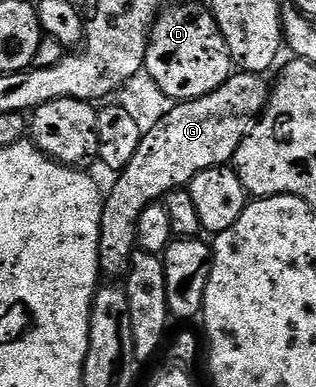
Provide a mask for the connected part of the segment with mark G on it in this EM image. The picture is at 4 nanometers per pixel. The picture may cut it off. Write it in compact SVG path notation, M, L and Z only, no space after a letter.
M235 71L230 74L216 91L204 95L200 99L179 101L156 123L152 131L143 133L140 147L136 147L136 155L132 155L132 163L117 174L114 186L108 189L102 203L102 222L100 223L100 251L98 252L98 268L107 278L122 279L130 272L130 260L138 243L136 227L144 207L161 202L173 189L184 189L190 180L200 171L221 169L229 166L234 160L240 143L252 131L252 127L262 116L270 100L271 82L261 73Z

